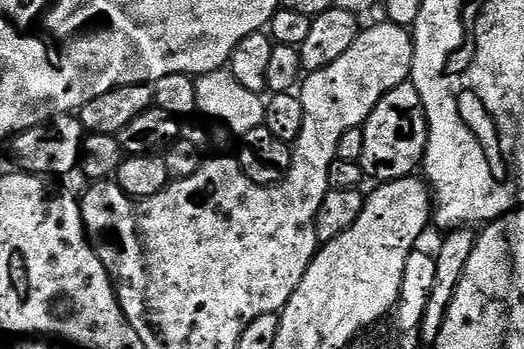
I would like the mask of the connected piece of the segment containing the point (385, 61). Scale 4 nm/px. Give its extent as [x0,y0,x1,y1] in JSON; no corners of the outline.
[289,21,414,176]

